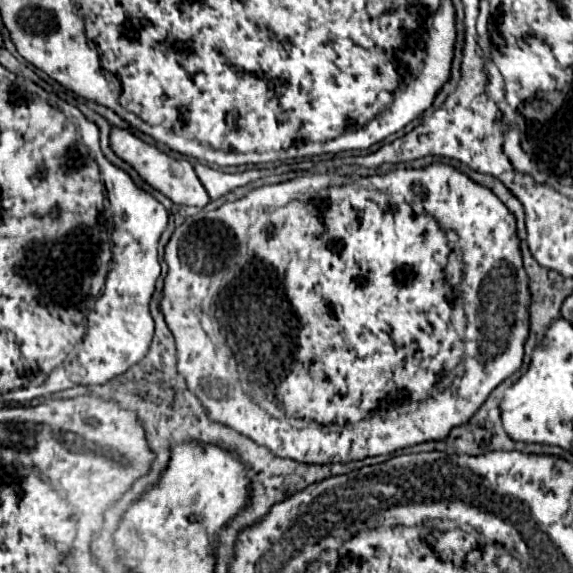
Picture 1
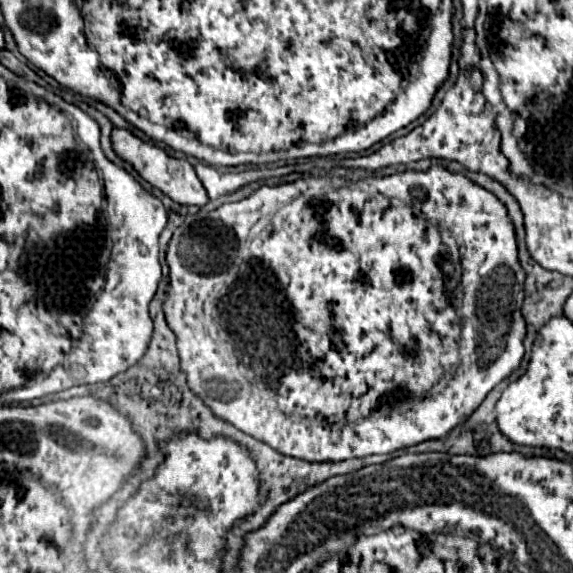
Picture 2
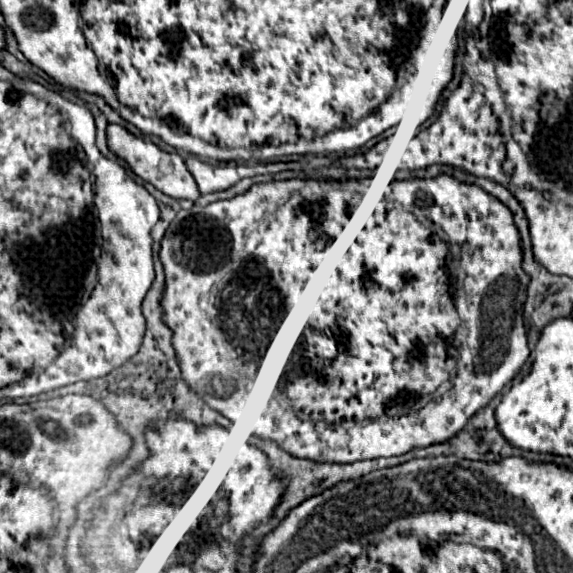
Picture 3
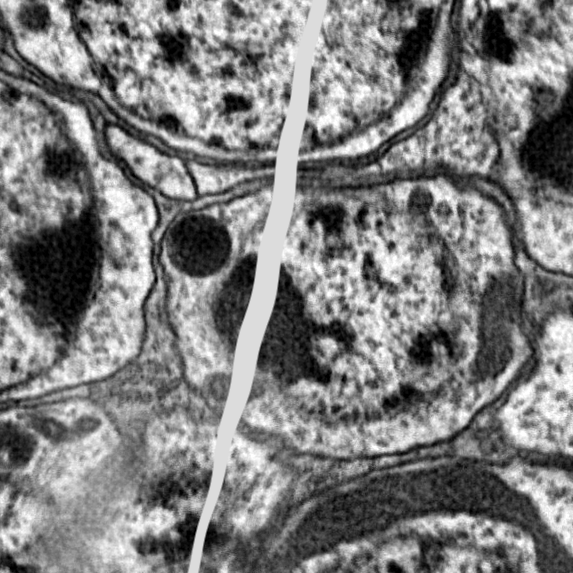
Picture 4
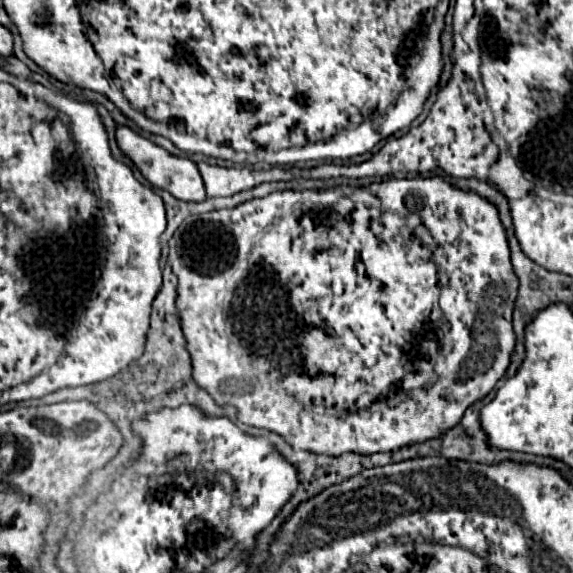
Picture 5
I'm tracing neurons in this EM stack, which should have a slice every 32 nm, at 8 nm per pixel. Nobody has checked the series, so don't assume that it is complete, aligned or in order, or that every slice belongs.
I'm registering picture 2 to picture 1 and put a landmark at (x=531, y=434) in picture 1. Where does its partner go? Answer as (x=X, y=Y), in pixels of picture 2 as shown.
(x=531, y=434)

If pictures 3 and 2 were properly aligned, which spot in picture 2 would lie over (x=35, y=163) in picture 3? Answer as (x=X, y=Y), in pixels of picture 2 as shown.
(x=42, y=167)

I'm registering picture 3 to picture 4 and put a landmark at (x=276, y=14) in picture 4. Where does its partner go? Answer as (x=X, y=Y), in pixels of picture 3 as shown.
(x=272, y=9)

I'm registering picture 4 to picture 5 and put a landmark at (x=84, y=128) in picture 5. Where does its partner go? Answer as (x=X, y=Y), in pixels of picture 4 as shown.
(x=76, y=126)

